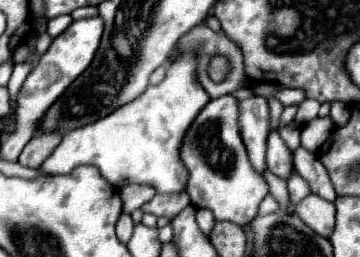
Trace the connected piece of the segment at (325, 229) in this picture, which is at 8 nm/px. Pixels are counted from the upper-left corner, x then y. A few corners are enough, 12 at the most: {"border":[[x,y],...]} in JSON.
{"border":[[308,195],[296,215],[322,237],[336,221],[334,203]]}

